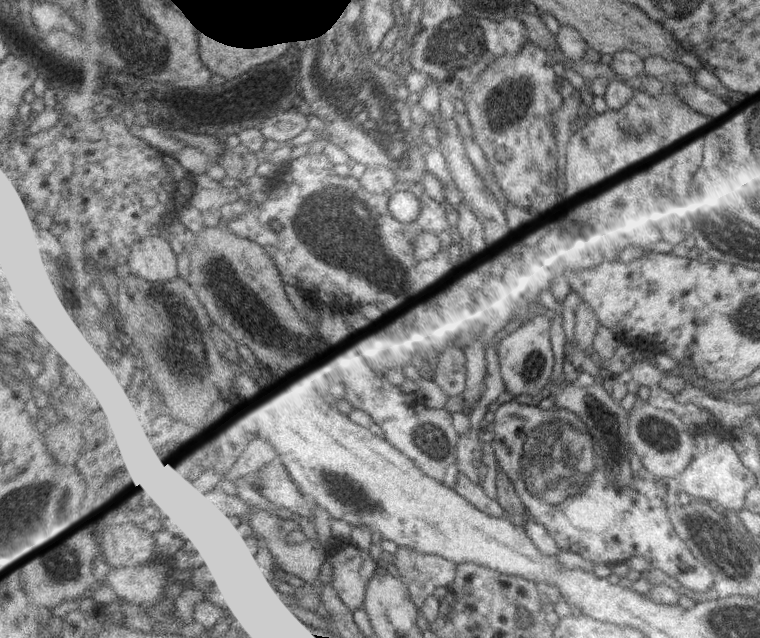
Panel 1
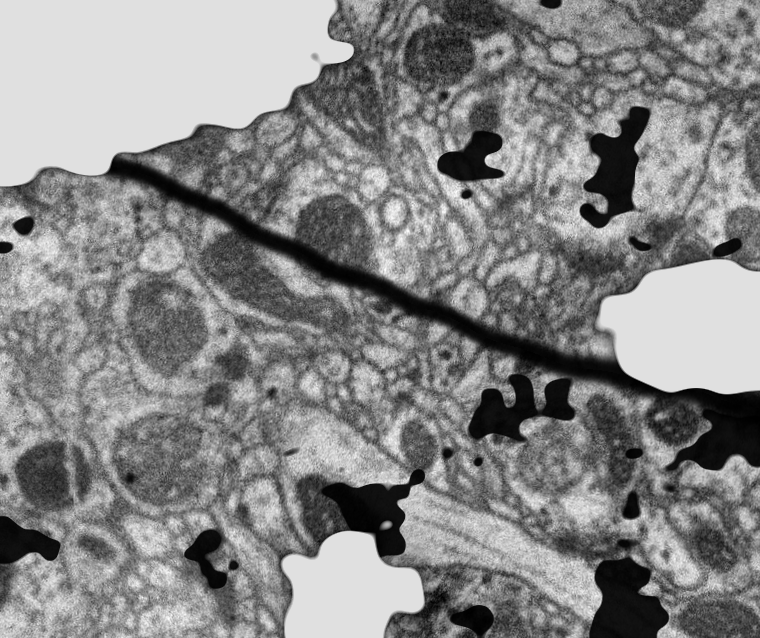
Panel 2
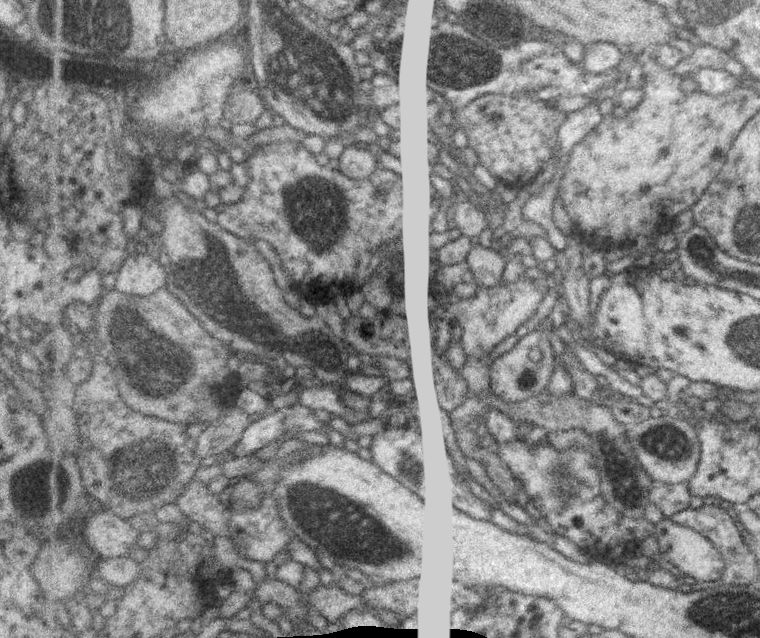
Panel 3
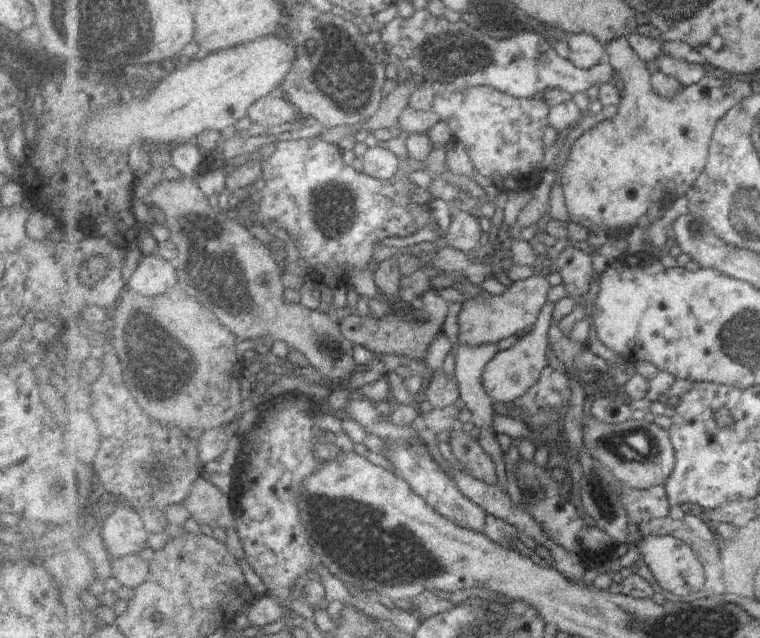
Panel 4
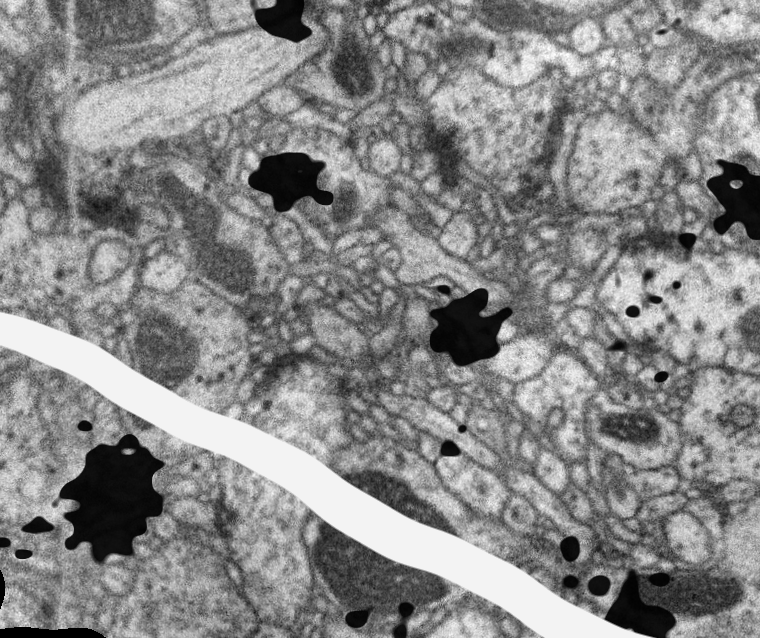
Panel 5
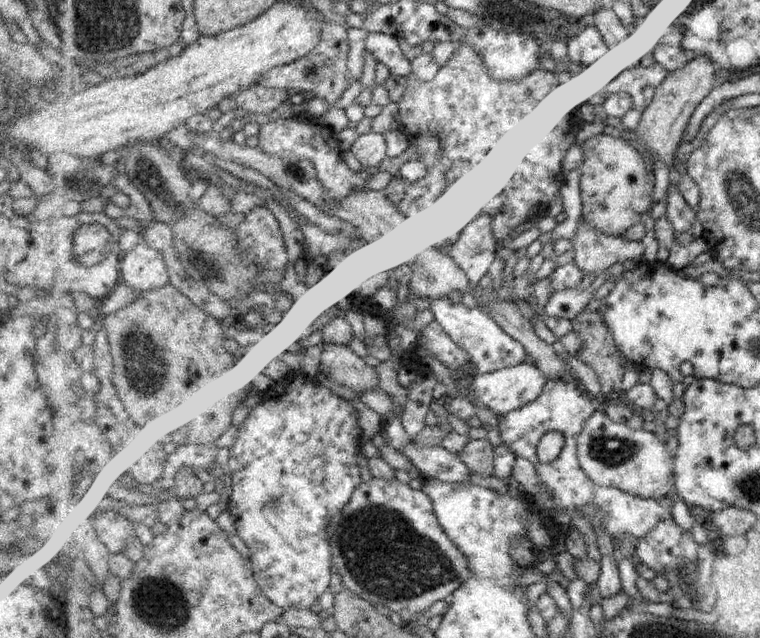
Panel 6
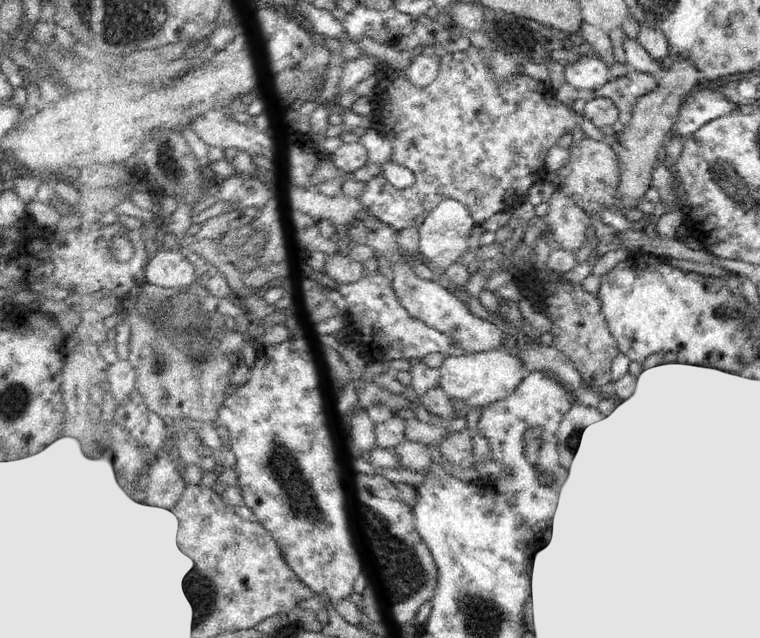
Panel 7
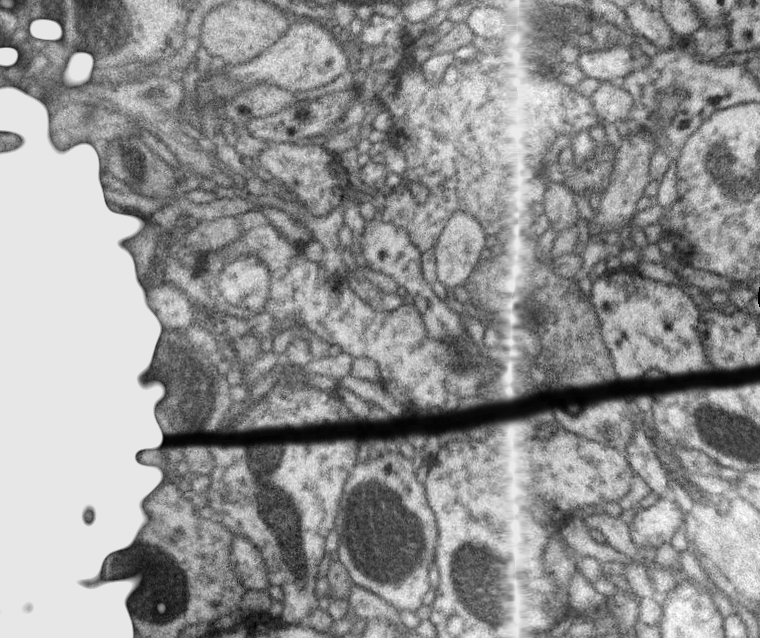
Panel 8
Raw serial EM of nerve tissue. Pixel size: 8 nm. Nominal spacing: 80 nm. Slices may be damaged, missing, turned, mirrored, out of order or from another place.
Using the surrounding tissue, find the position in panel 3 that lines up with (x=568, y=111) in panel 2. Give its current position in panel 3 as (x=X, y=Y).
(x=592, y=111)

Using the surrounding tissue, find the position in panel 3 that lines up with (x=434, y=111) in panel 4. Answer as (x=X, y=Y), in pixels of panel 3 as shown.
(x=441, y=115)

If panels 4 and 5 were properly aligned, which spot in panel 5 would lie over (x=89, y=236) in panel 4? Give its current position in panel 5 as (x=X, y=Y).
(x=94, y=232)

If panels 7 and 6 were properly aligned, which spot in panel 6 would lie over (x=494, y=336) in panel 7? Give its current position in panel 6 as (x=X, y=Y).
(x=517, y=350)

